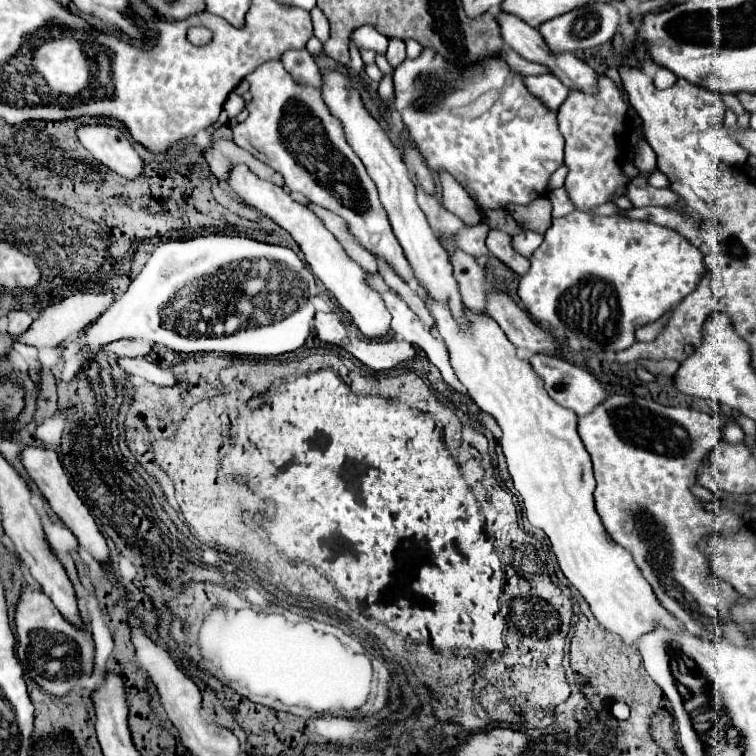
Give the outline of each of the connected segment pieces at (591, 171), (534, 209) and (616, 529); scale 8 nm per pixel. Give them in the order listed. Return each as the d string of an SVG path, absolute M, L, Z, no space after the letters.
M599 75L599 94L597 96L587 96L585 92L571 92L569 98L563 102L563 106L559 108L559 130L565 138L565 164L569 168L567 172L567 192L569 198L573 200L575 208L581 212L589 212L591 208L605 204L613 192L623 186L629 178L621 174L621 168L617 161L621 158L621 145L624 137L629 133L628 129L624 128L625 118L628 114L627 93L623 86L616 85L606 75Z
M541 196L535 202L527 204L527 206L515 206L509 204L507 210L511 212L513 218L521 220L523 224L527 224L527 230L547 230L551 226L551 200Z
M615 394L607 396L603 404L593 408L593 412L587 416L579 416L577 432L593 460L593 472L597 480L595 508L601 516L601 522L607 534L619 546L631 552L633 562L641 570L643 578L651 584L661 606L667 608L695 636L715 640L727 638L737 646L745 646L745 636L739 632L729 614L729 606L737 602L741 594L713 576L711 560L699 548L701 542L707 542L719 532L725 536L737 534L743 526L743 518L731 508L711 512L703 506L703 500L691 492L691 488L697 484L697 470L723 438L723 424L707 412L679 406L671 408L653 400Z

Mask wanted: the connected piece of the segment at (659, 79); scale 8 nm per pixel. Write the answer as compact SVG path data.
M659 68L654 75L654 85L659 89L665 89L667 86L671 86L675 80L677 78L669 70L665 70L665 68Z

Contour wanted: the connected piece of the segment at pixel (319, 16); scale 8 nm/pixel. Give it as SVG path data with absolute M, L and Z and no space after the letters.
M319 8L311 10L311 18L313 18L313 30L315 30L315 38L319 38L321 42L329 40L329 24L325 14Z

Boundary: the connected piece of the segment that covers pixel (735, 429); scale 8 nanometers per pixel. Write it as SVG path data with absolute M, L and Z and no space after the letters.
M727 424L725 426L725 436L727 436L727 442L735 442L735 444L743 442L743 438L745 438L741 426L737 426L737 424Z

